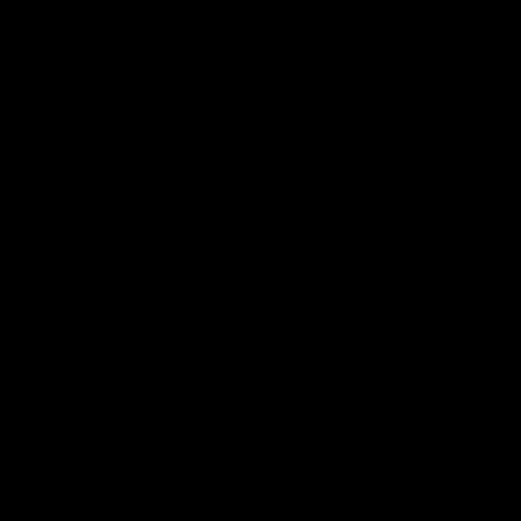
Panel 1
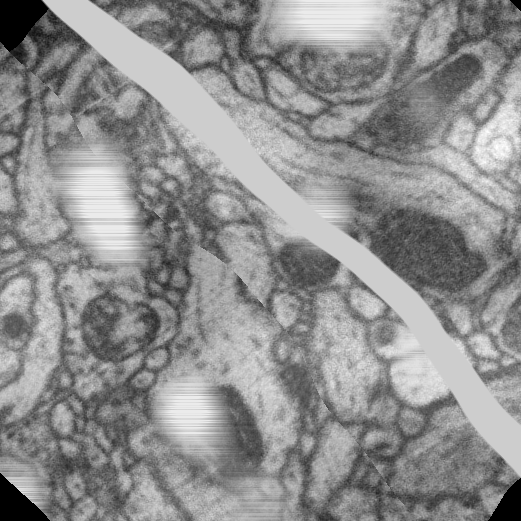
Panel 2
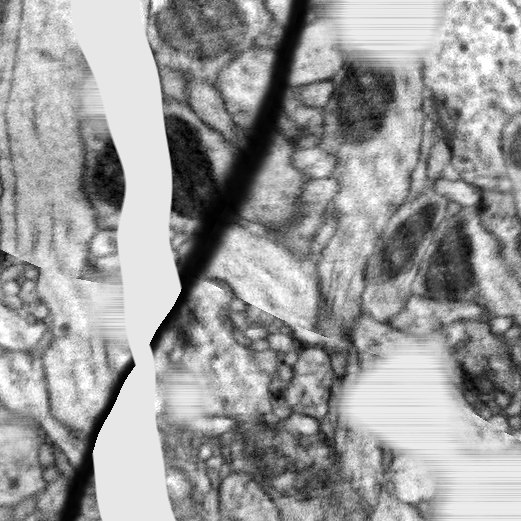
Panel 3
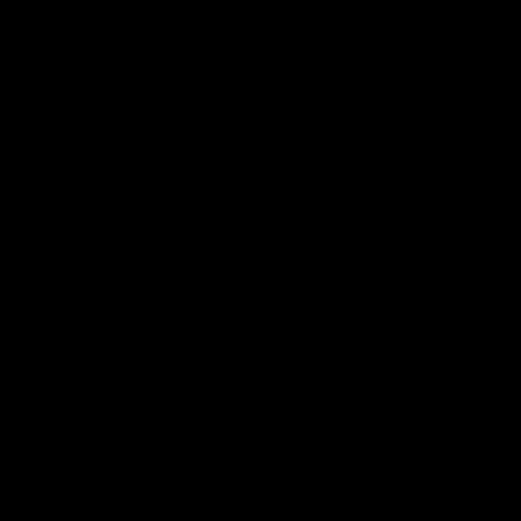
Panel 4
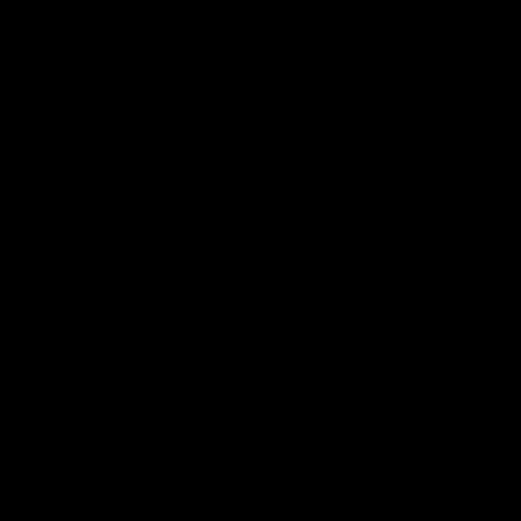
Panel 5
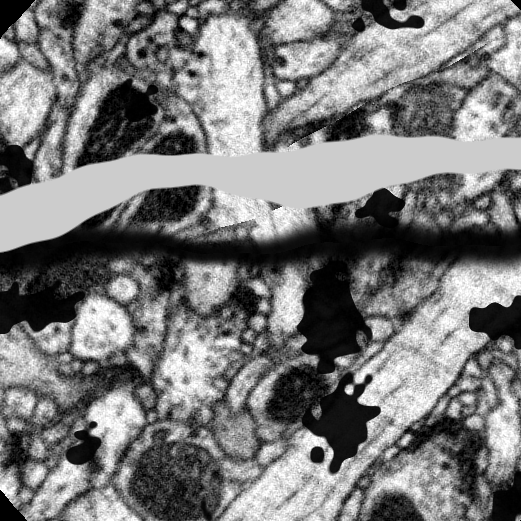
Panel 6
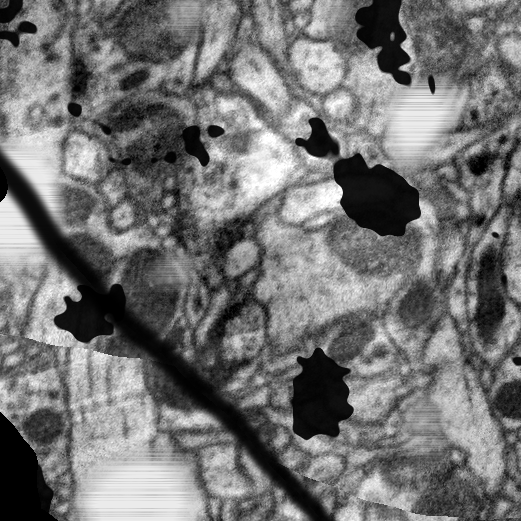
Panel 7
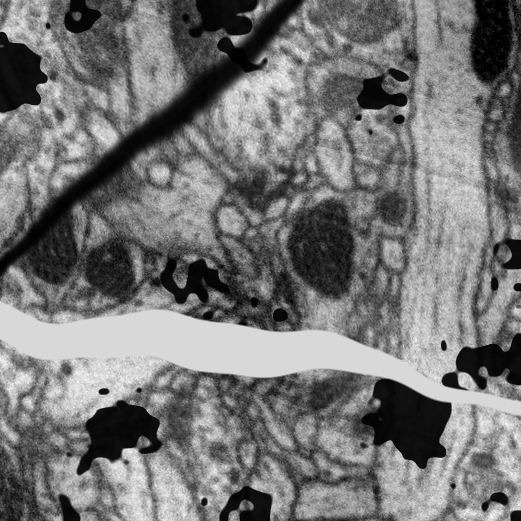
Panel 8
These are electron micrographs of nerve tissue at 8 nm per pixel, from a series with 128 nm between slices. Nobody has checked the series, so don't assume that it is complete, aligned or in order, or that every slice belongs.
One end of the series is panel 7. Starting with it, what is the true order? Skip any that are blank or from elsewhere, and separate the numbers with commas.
7, 8, 6, 3, 2

